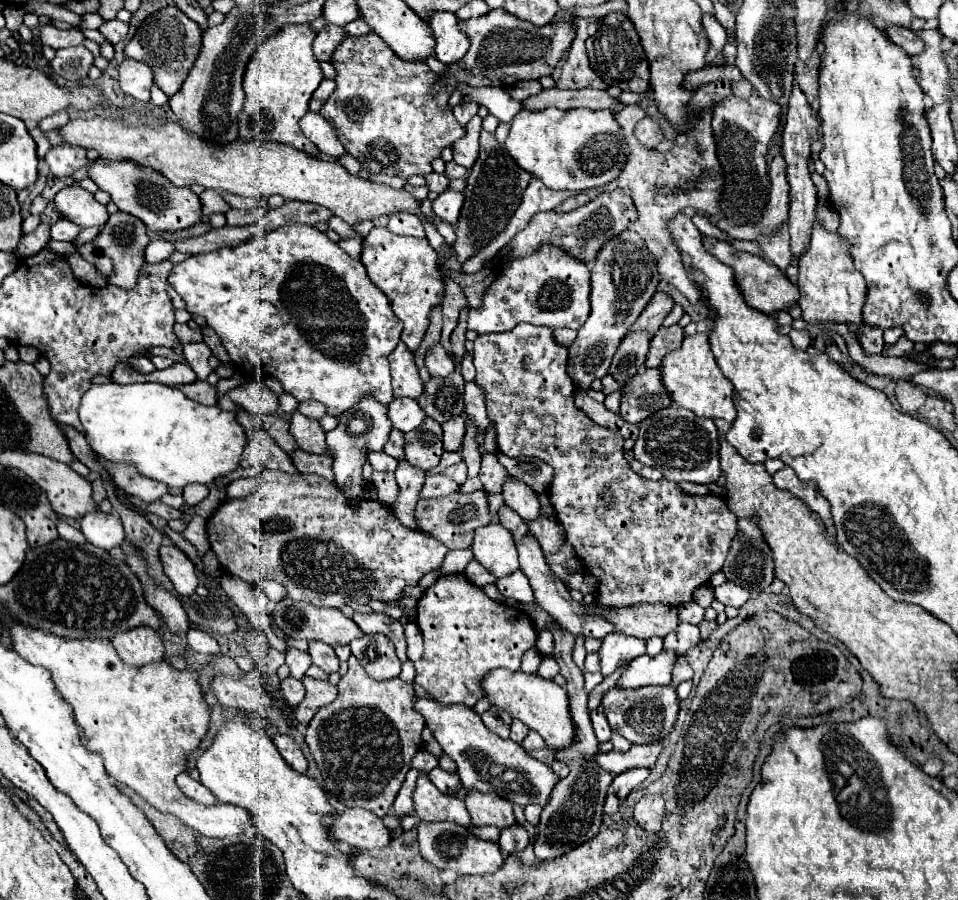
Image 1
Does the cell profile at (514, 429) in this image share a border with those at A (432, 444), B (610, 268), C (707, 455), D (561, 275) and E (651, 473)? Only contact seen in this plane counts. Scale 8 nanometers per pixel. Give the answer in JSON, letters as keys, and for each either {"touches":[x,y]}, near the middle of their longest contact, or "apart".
{"A":"apart","B":{"touches":[567,372]},"C":{"touches":[670,480]},"D":{"touches":[516,325]},"E":{"touches":[641,475]}}

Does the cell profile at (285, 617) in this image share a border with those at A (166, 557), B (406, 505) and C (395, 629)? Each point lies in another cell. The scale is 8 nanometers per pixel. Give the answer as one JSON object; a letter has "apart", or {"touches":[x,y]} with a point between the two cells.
{"A":"apart","B":"apart","C":{"touches":[356,624]}}

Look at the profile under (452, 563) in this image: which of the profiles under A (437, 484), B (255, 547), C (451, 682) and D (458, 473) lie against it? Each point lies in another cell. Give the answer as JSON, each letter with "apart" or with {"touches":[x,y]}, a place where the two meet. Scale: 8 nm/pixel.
{"A":"apart","B":{"touches":[443,560]},"C":{"touches":[452,573]},"D":"apart"}

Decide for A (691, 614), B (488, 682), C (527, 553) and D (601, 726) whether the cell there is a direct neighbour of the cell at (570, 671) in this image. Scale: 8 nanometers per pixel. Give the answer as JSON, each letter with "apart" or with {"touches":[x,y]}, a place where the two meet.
{"A":"apart","B":{"touches":[571,719]},"C":{"touches":[555,619]},"D":{"touches":[592,727]}}

